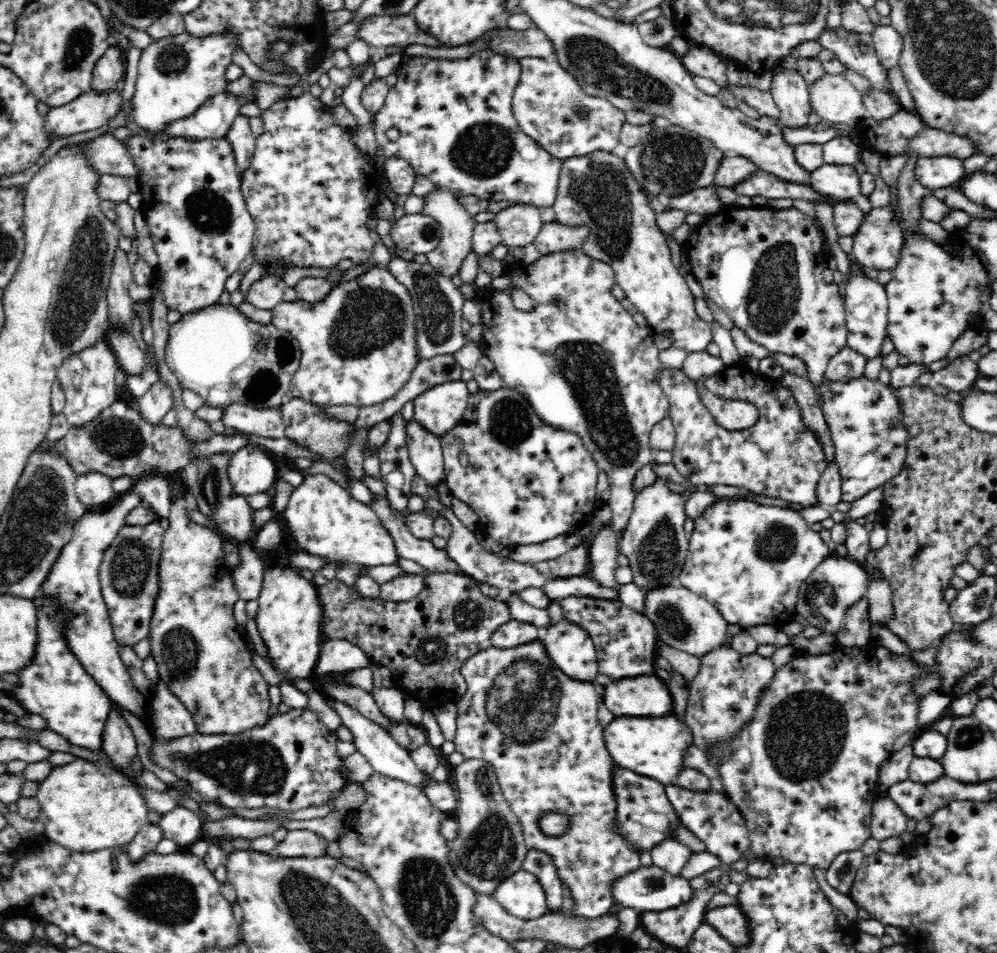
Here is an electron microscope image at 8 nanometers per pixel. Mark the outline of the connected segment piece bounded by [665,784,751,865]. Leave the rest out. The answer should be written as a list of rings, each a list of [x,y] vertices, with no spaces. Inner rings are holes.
[[[669,784],[665,787],[665,793],[678,815],[679,822],[702,840],[706,845],[705,851],[716,856],[722,864],[738,862],[750,852],[750,831],[734,803],[724,793],[714,789],[695,791]]]

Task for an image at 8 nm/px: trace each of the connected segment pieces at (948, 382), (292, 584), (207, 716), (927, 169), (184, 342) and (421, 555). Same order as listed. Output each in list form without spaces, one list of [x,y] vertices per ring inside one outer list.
[[[961,356],[951,365],[933,372],[930,384],[942,384],[956,392],[968,389],[979,377],[978,365],[972,356]]]
[[[276,564],[265,569],[257,602],[255,622],[282,682],[296,678],[312,680],[324,641],[321,633],[323,607],[318,588],[292,566]]]
[[[185,497],[177,498],[171,506],[168,529],[165,530],[164,540],[162,542],[161,558],[158,566],[158,594],[154,602],[154,610],[150,620],[150,630],[148,632],[148,640],[150,642],[150,656],[152,656],[157,664],[157,670],[160,682],[166,684],[169,692],[177,696],[186,707],[186,710],[192,715],[192,720],[196,723],[196,732],[207,735],[241,735],[250,729],[261,727],[266,724],[270,718],[268,710],[270,710],[270,695],[268,692],[271,687],[266,682],[265,677],[260,673],[260,670],[254,665],[252,654],[248,650],[247,639],[244,638],[243,632],[234,618],[234,605],[240,600],[239,592],[236,590],[236,585],[233,581],[232,568],[226,562],[225,552],[223,550],[224,538],[216,531],[200,525],[191,520],[186,513]]]
[[[926,156],[917,160],[915,175],[929,190],[952,187],[965,175],[964,161],[957,156]]]
[[[217,302],[203,309],[183,313],[181,319],[170,325],[165,359],[183,388],[199,394],[206,405],[223,410],[232,404],[258,409],[280,408],[290,395],[290,382],[298,370],[301,350],[298,340],[287,330],[280,330],[272,323],[256,323],[240,312],[238,307]]]
[[[374,494],[374,499],[371,507],[394,538],[397,558],[414,560],[424,569],[428,569],[428,574],[464,574],[445,549],[435,548],[429,539],[415,538],[404,525],[403,516],[394,515],[388,505],[388,498]]]

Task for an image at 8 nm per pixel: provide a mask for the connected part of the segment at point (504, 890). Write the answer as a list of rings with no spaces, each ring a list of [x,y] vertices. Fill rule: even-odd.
[[[523,868],[497,886],[494,899],[521,920],[538,920],[551,912],[542,883]]]

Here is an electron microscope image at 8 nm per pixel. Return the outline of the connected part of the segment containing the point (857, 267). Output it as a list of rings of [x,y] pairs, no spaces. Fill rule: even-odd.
[[[852,253],[847,256],[850,264],[849,280],[845,284],[846,298],[844,302],[848,329],[847,343],[850,348],[870,359],[881,354],[880,348],[887,335],[887,292],[884,284],[880,283],[877,278],[870,278],[863,271],[864,266],[855,260]]]

